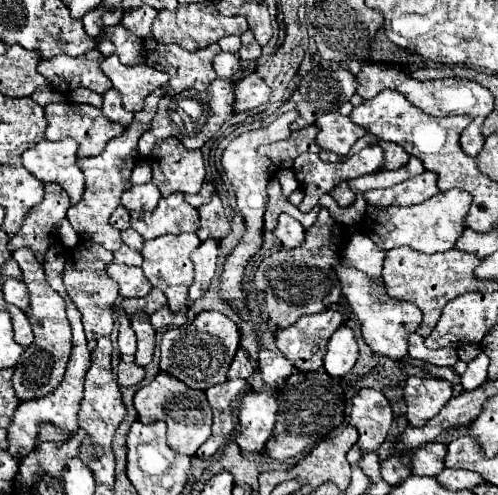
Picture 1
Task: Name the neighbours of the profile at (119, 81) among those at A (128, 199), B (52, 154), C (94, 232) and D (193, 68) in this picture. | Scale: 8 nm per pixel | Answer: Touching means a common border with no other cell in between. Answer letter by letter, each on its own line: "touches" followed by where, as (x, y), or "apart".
A: apart
B: apart
C: touches (146, 97)
D: touches (160, 70)

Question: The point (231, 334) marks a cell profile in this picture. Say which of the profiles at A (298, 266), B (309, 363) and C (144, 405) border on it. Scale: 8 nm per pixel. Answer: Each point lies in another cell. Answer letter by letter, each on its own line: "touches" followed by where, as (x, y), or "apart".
A: apart
B: apart
C: touches (182, 381)

